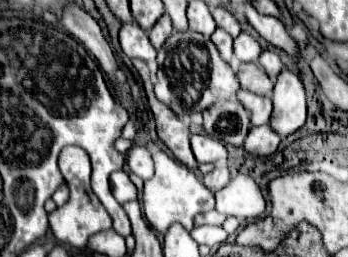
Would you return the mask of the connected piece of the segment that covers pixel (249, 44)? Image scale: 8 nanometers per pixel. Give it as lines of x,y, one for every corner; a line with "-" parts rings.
241,33
235,39
233,47
235,47
235,57
239,61
257,61
261,55
261,45
247,33

